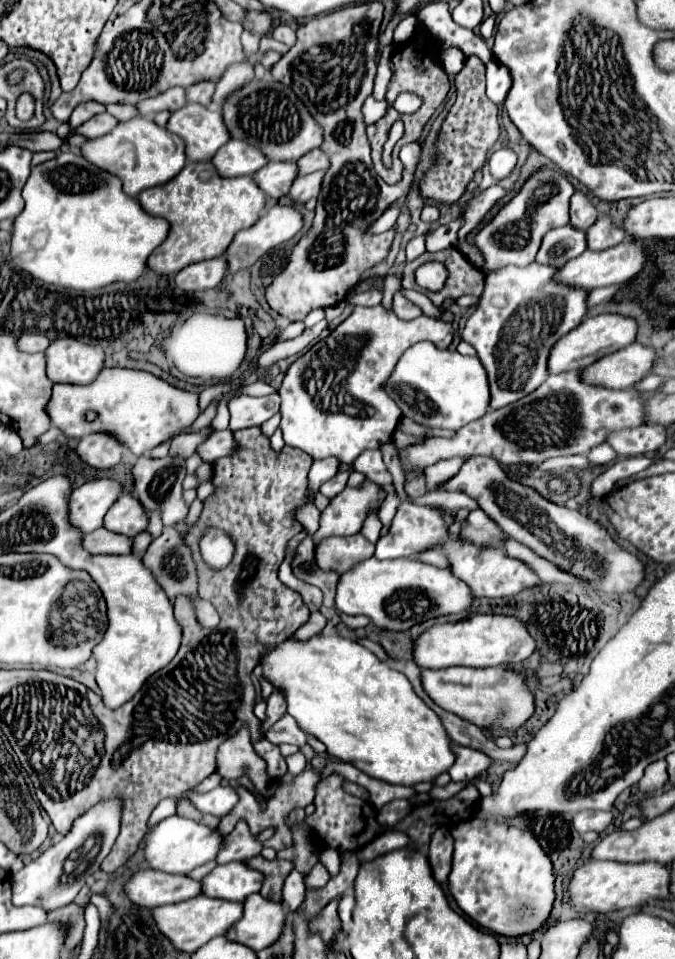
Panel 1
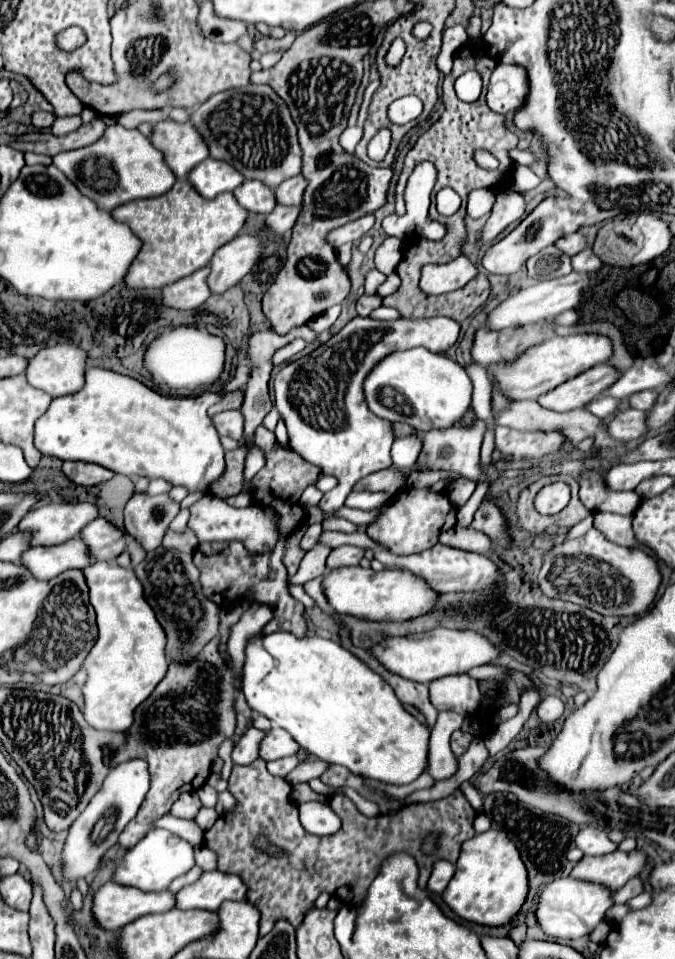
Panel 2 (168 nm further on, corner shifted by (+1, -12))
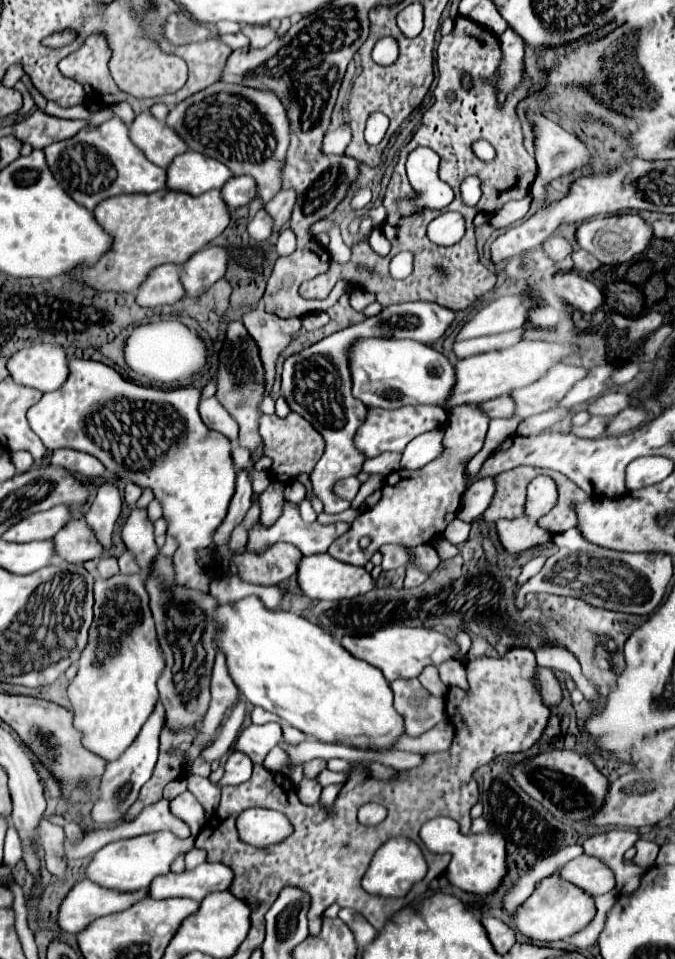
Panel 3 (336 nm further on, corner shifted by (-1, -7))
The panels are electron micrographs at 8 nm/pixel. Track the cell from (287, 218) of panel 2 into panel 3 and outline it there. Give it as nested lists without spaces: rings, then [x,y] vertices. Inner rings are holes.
[[[260,209],[256,213],[256,217],[248,223],[248,233],[256,241],[268,241],[272,235],[272,227],[274,227],[272,219],[268,219],[268,213],[264,209]]]

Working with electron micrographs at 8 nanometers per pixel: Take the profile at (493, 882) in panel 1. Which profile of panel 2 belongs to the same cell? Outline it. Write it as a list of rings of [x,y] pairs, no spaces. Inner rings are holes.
[[[488,830],[462,844],[456,862],[456,874],[442,892],[442,898],[464,920],[486,926],[502,926],[508,924],[520,910],[526,900],[526,892],[528,872],[524,868],[524,862],[520,860],[518,850],[504,832]]]

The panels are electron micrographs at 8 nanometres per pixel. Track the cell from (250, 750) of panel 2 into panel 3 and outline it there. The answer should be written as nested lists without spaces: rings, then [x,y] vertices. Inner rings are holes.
[[[232,751],[224,769],[226,773],[218,785],[240,785],[252,775],[252,761],[242,751]]]

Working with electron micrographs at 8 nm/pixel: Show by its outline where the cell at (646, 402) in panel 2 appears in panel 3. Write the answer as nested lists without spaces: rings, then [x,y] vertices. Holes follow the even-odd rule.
[[[612,391],[612,393],[604,393],[602,397],[594,399],[594,403],[590,405],[590,413],[592,415],[616,415],[622,409],[626,409],[630,405],[630,395],[620,393],[620,391]]]

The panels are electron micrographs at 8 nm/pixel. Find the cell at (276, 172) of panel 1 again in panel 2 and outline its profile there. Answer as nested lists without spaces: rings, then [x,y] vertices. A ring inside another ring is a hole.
[[[244,180],[236,190],[234,190],[234,198],[238,200],[238,204],[242,204],[242,208],[246,208],[248,212],[262,212],[268,214],[274,210],[274,192],[270,188],[266,188],[264,184],[258,184],[258,180]]]

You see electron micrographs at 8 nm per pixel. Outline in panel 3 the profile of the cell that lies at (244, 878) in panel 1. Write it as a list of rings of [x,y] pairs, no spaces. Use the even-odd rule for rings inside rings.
[[[202,863],[192,871],[168,873],[152,881],[150,897],[152,899],[170,899],[170,897],[188,897],[198,903],[214,893],[228,891],[232,885],[232,869],[222,863]]]

